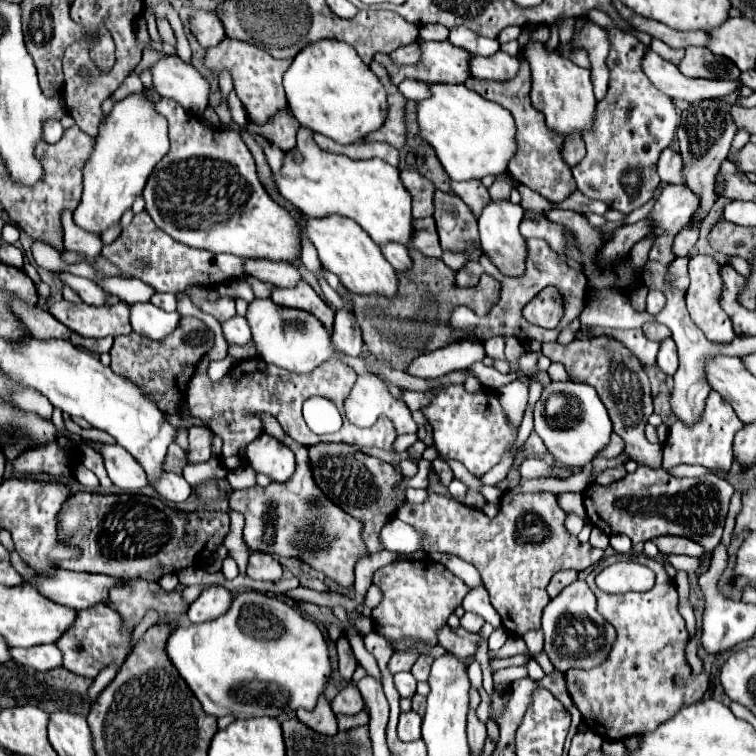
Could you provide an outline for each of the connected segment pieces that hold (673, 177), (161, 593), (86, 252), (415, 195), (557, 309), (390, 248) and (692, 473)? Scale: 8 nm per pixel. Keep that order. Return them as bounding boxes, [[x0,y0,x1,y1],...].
[[658,148,686,186],[108,578,186,632],[62,210,102,266],[400,170,434,218],[522,286,564,328],[380,242,410,272],[670,465,712,478]]

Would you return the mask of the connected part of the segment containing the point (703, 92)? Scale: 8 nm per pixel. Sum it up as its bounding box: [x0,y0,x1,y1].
[642,50,738,102]

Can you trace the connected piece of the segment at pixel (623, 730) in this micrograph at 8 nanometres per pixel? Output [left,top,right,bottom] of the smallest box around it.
[566,554,710,740]

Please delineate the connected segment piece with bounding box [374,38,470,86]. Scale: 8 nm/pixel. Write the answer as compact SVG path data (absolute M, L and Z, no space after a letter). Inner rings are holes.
M416 40L422 56L416 64L404 66L396 64L386 54L376 54L374 62L382 64L388 70L388 76L394 86L398 86L402 80L420 80L420 82L446 82L446 84L462 84L468 76L468 52L462 48L456 48L448 40L444 42L430 42L430 40Z

